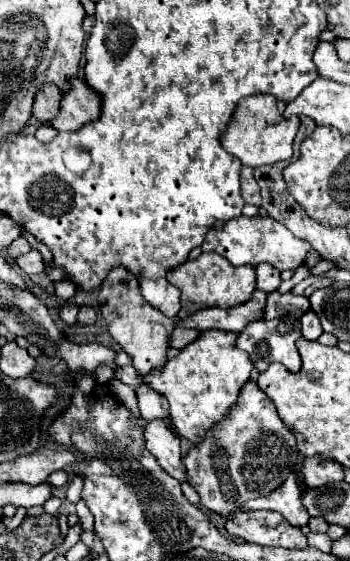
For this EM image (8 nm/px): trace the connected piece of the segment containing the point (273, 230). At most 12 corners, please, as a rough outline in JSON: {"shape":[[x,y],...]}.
{"shape":[[269,216],[210,229],[203,252],[295,270],[311,244]]}

